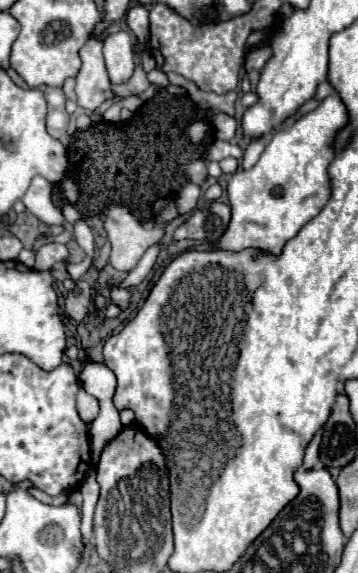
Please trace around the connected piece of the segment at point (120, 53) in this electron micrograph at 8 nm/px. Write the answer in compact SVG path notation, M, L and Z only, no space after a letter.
M124 30L110 34L104 40L104 60L112 84L126 82L134 72L134 54L132 54L132 36Z

